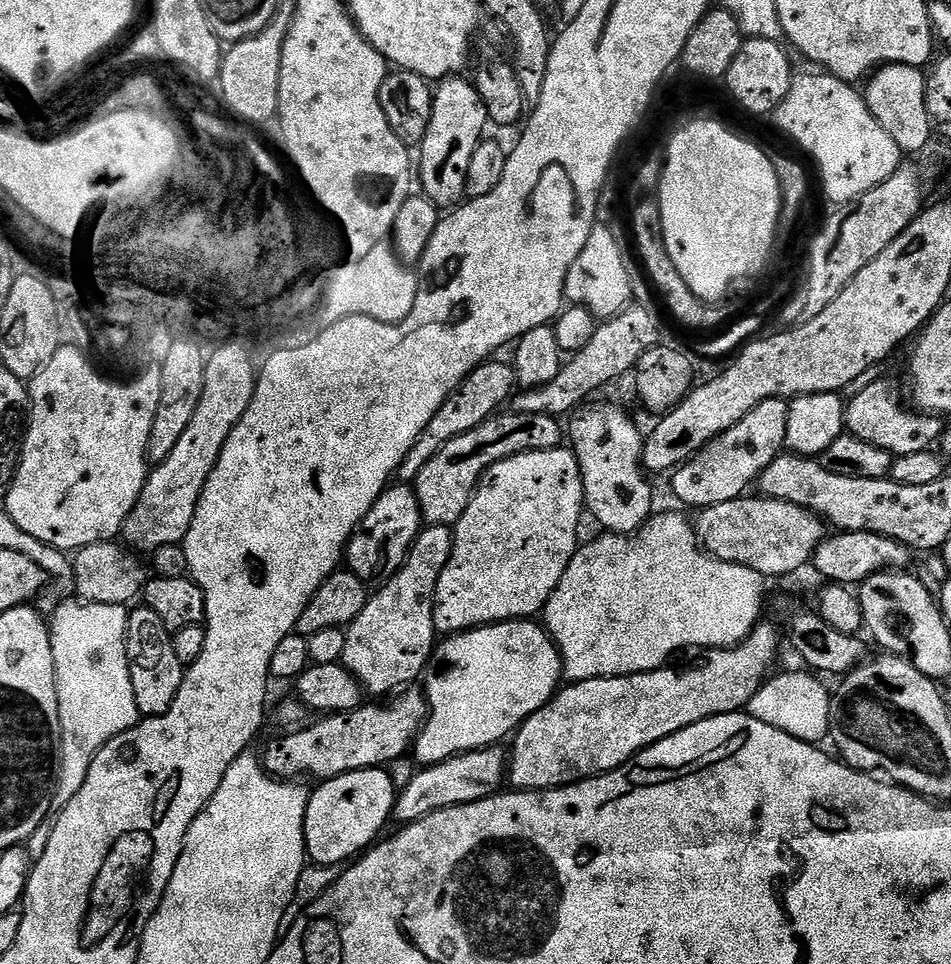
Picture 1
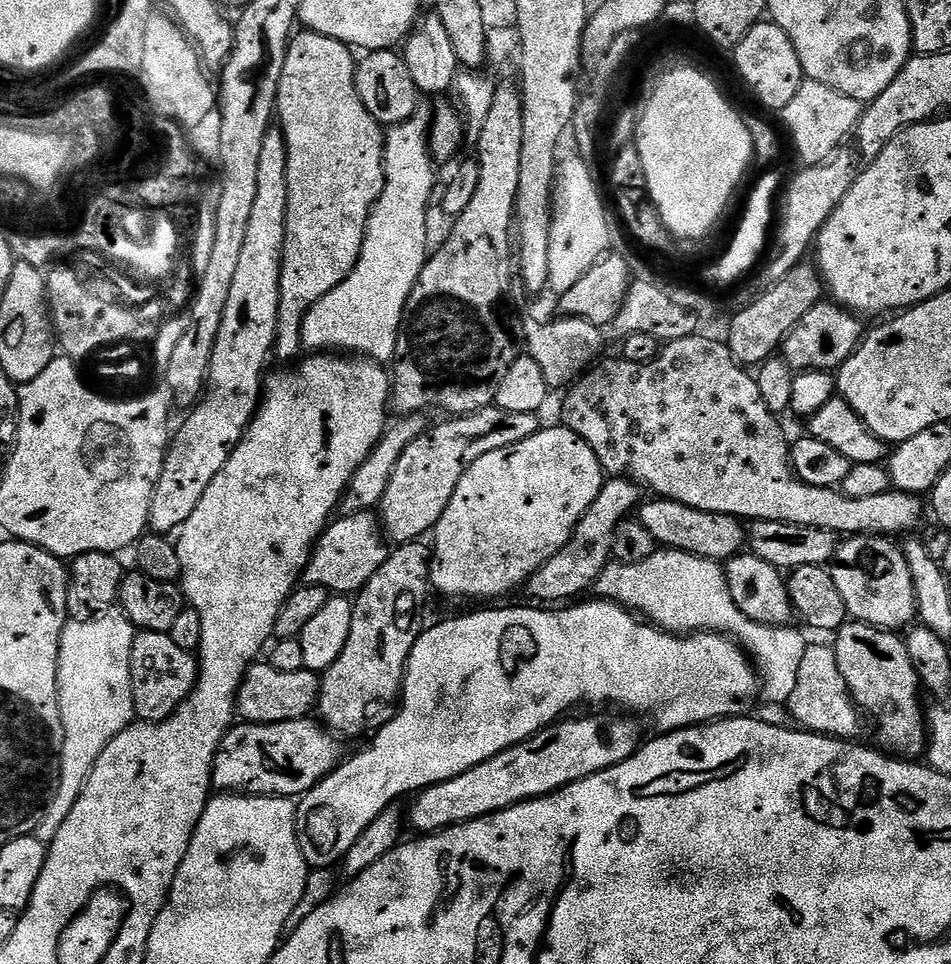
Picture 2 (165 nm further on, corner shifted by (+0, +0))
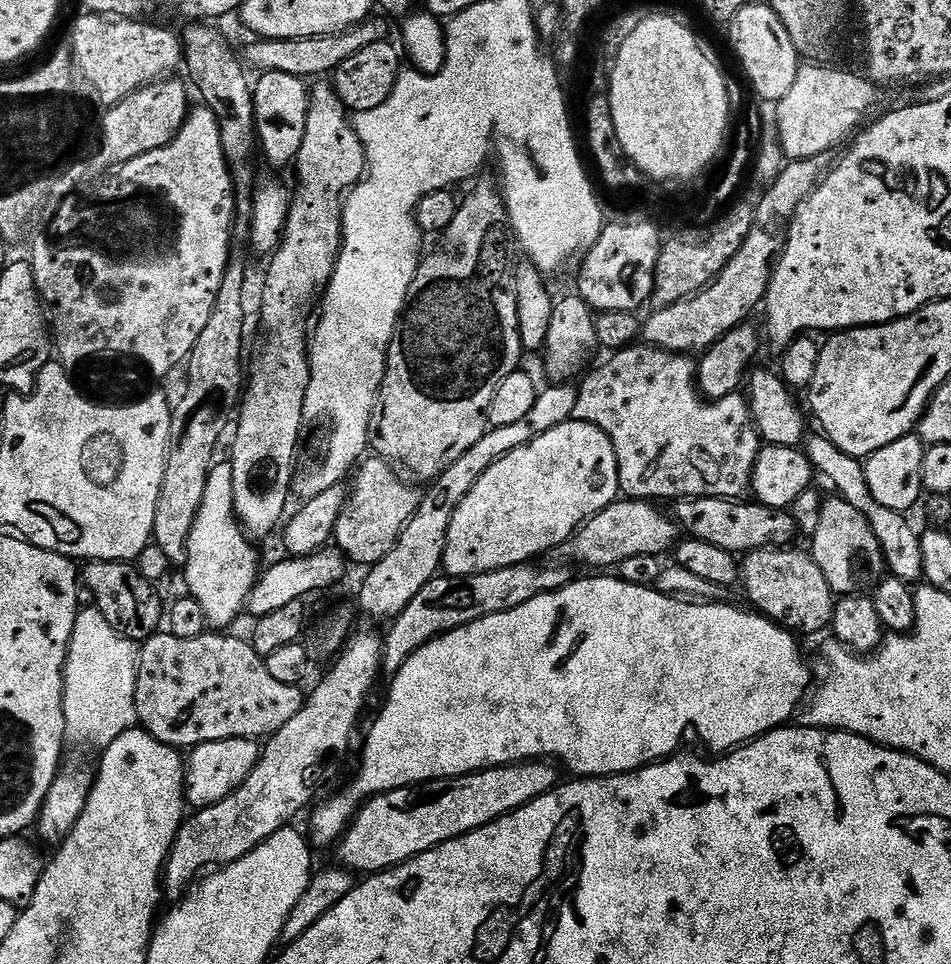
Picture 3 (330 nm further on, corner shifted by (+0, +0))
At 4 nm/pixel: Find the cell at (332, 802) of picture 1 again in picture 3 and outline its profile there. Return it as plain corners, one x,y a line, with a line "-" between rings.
612,574
589,576
592,576
589,580
573,579
572,583
557,592
530,598
526,606
518,606
502,614
490,614
486,618
478,618
478,622
470,622
458,630
450,630
426,642
426,646
410,654
404,665
391,677
392,689
388,692
388,701
385,702
384,709
377,714
376,721
368,732
368,741
364,744
360,773
353,778
349,788
342,789
337,796
330,797
325,804
317,803
311,809
311,812
313,811
311,843
317,849
318,847
328,848
331,844
333,847
347,832
349,824
352,823
352,817
360,811
362,805
373,796
379,796
381,792
393,792
399,788
410,788
434,780
446,780
453,776
469,776
471,772
482,772
486,768
501,768
504,764
544,762
549,758
553,761
561,760
572,771
571,775
576,778
617,776
627,772
637,772
648,764
656,764
659,760
667,760
669,756
679,753
680,743
691,728
696,728
701,742
706,747
713,748
716,751
713,753
727,754
744,747
745,744
752,743
759,736
765,736
767,732
773,732
775,728
785,727
791,721
788,719
792,715
793,719
801,711
813,687
812,672
808,669
799,646
796,645
797,637
788,629
781,628
779,624
775,624
755,610
743,612
732,604
689,602
684,598
673,598
669,593
656,588
630,586
630,582

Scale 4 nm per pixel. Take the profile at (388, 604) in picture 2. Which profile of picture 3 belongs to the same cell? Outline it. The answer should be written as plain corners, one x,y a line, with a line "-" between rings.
356,634
347,641
343,651
331,662
329,672
317,682
316,689
307,693
302,710
282,730
267,737
260,760
246,782
234,794
222,798
222,802
193,811
185,819
164,865
162,888
167,895
169,892
175,898
183,897
198,877
213,866
238,862
266,842
266,838
289,827
295,821
292,819
317,799
324,776
332,772
332,763
346,755
352,744
368,695
376,679
382,676
383,662
384,641
379,635

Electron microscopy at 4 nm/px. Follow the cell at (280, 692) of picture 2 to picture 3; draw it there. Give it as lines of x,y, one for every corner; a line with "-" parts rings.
157,634
139,645
134,690
139,727
158,738
158,742
177,750
191,750
200,744
226,738
245,736
247,740
259,741
273,736
294,718
294,714
298,714
298,710
302,710
305,693
300,693
297,685
276,681
270,670
266,670
264,657
253,650
247,639
228,635
232,634
205,634
198,638

